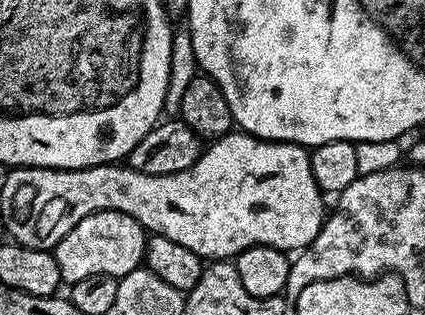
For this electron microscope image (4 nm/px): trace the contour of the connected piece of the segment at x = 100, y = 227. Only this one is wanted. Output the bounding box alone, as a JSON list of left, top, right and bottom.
[51,211,147,286]

